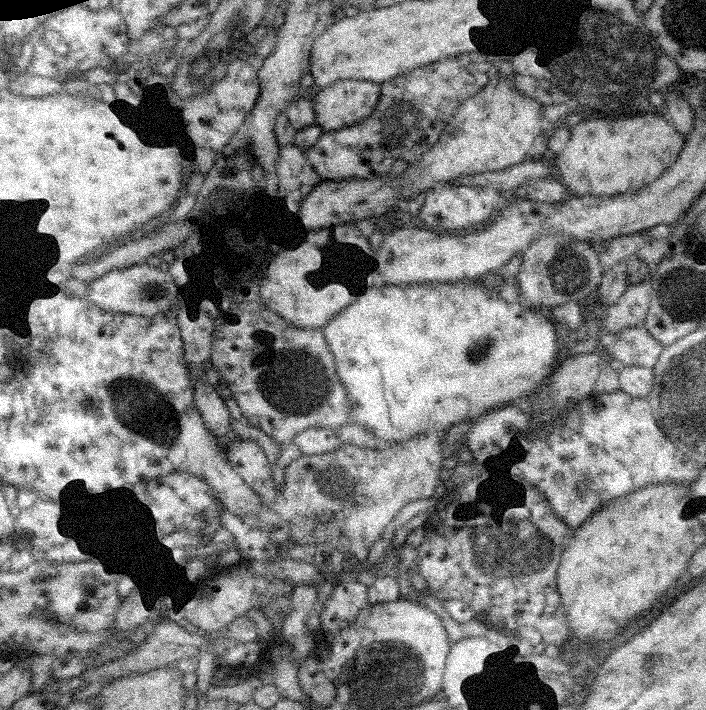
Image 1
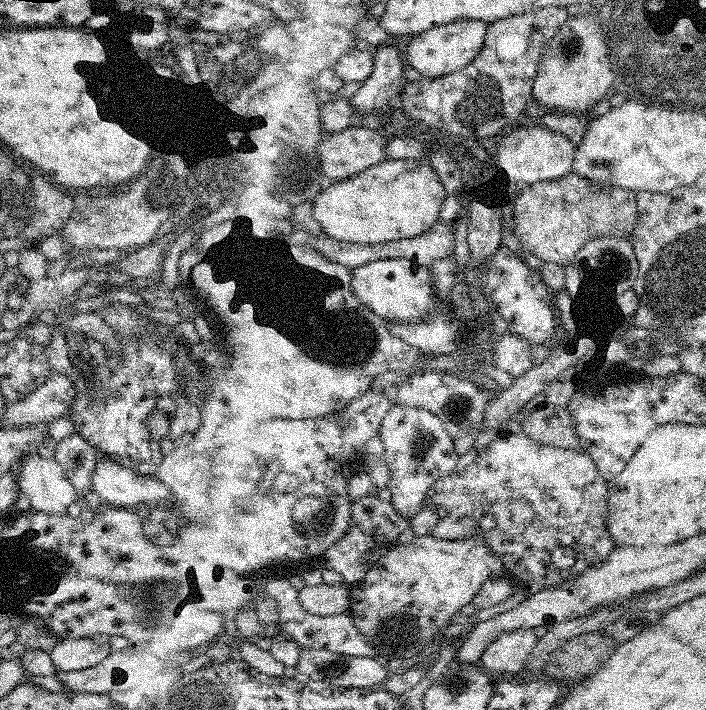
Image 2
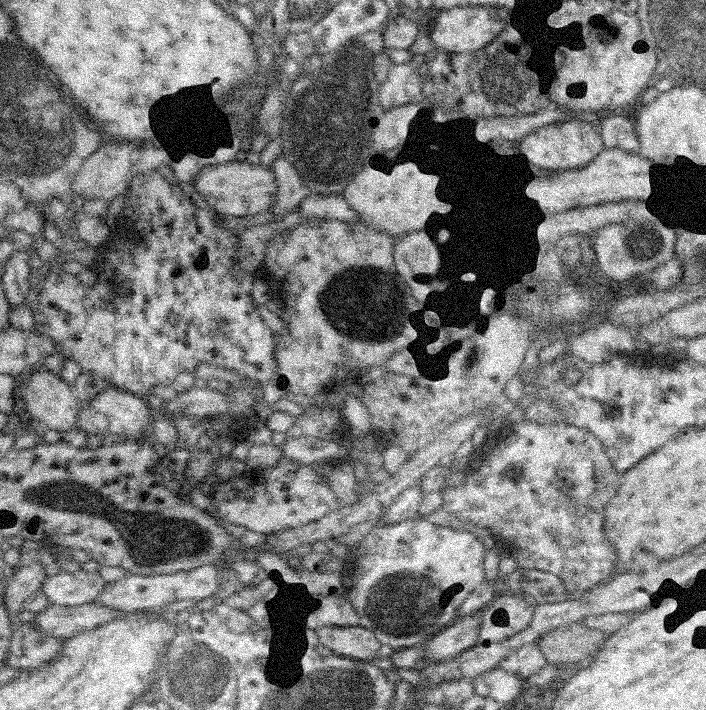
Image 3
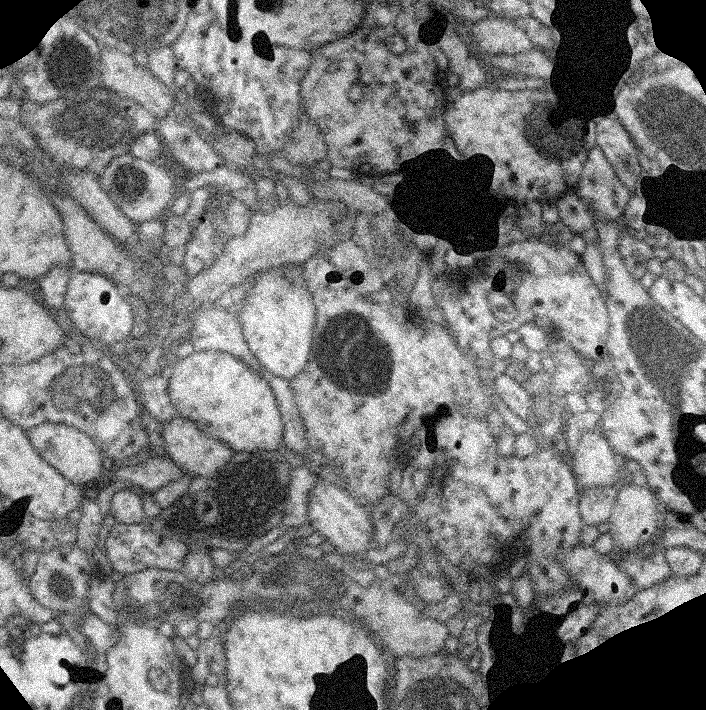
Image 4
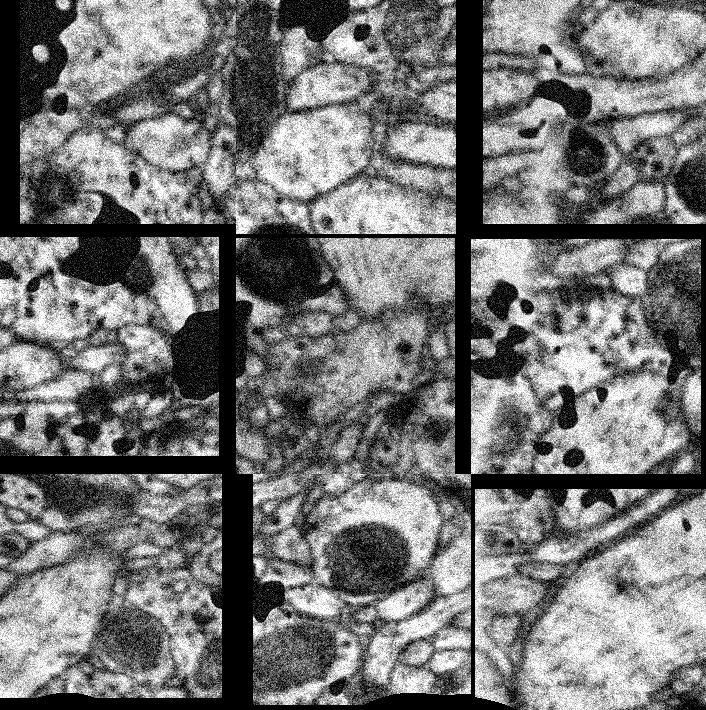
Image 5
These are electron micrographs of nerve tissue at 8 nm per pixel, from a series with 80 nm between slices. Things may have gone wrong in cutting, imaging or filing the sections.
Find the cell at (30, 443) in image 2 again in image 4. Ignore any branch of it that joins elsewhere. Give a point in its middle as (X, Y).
(643, 571)

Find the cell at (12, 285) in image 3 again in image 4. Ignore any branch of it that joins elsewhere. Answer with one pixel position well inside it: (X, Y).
(568, 630)

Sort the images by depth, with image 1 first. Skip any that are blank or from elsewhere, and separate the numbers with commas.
1, 5, 3, 4, 2

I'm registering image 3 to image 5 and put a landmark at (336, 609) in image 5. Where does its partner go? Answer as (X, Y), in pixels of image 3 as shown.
(372, 652)

